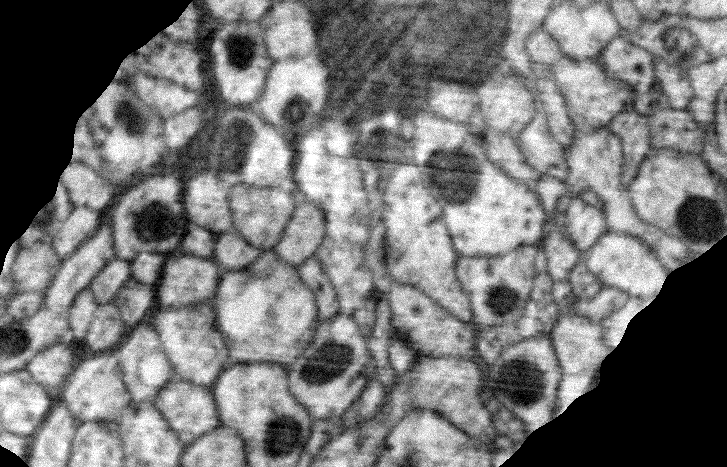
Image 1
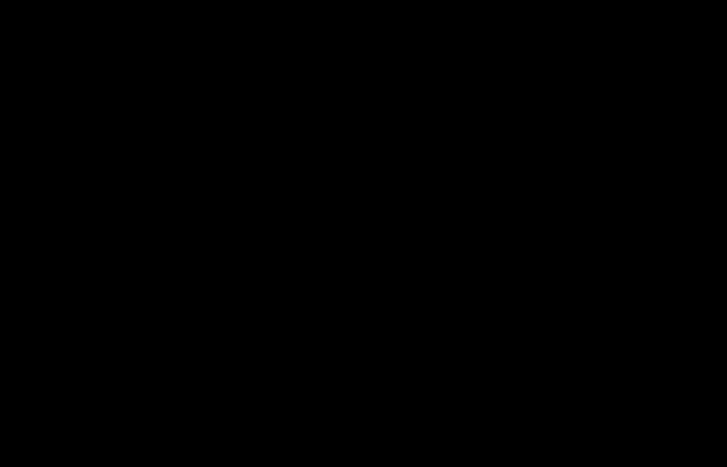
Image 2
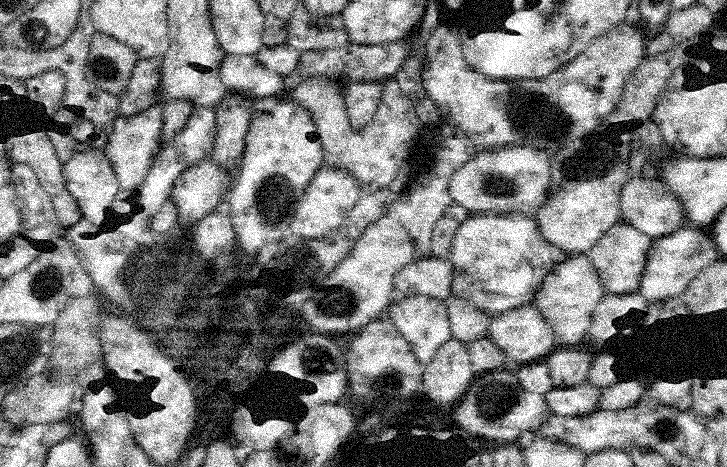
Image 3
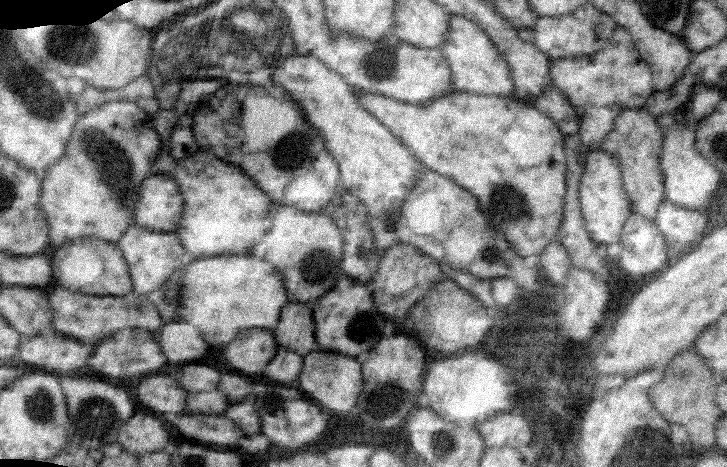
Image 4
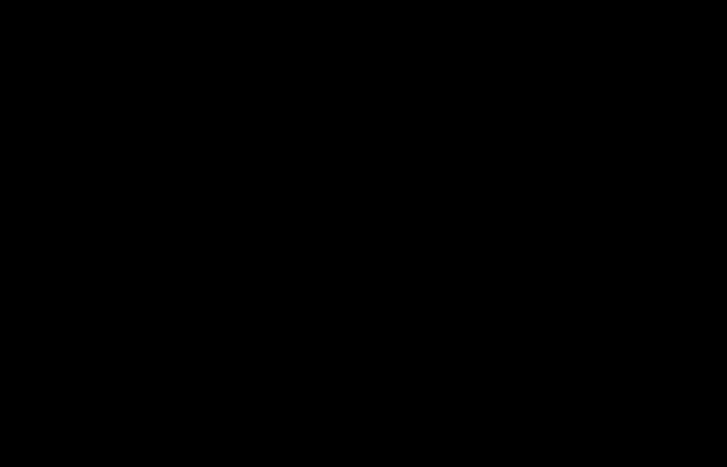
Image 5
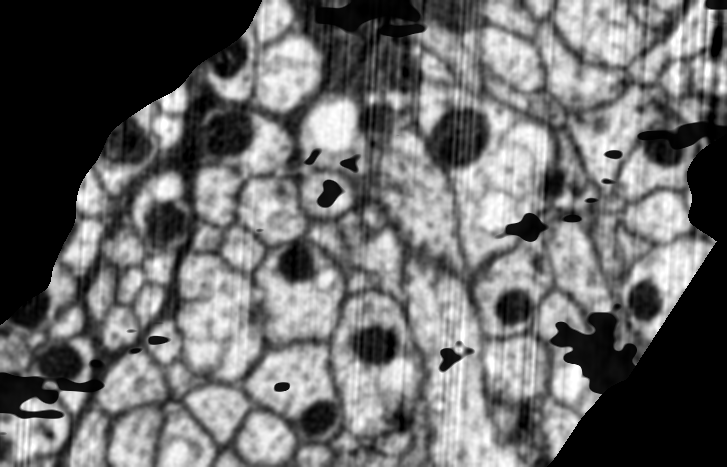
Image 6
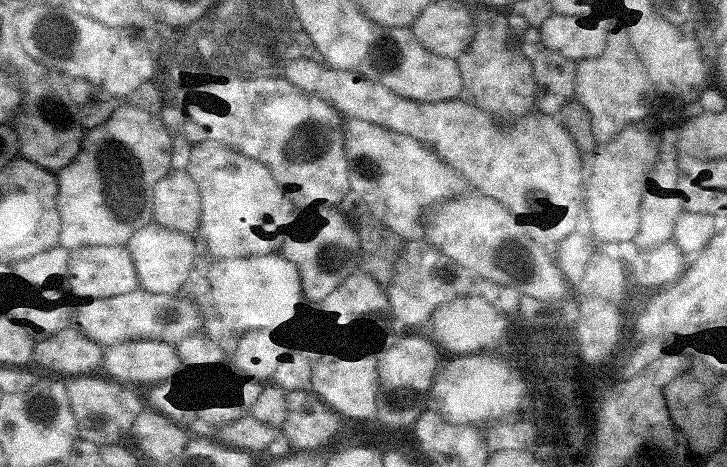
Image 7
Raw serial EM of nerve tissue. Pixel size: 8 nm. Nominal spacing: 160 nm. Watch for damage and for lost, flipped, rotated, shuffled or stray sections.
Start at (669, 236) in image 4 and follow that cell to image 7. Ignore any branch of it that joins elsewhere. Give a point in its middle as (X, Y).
(692, 232)

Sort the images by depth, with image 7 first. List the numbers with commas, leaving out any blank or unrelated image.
7, 4, 6, 1, 3

